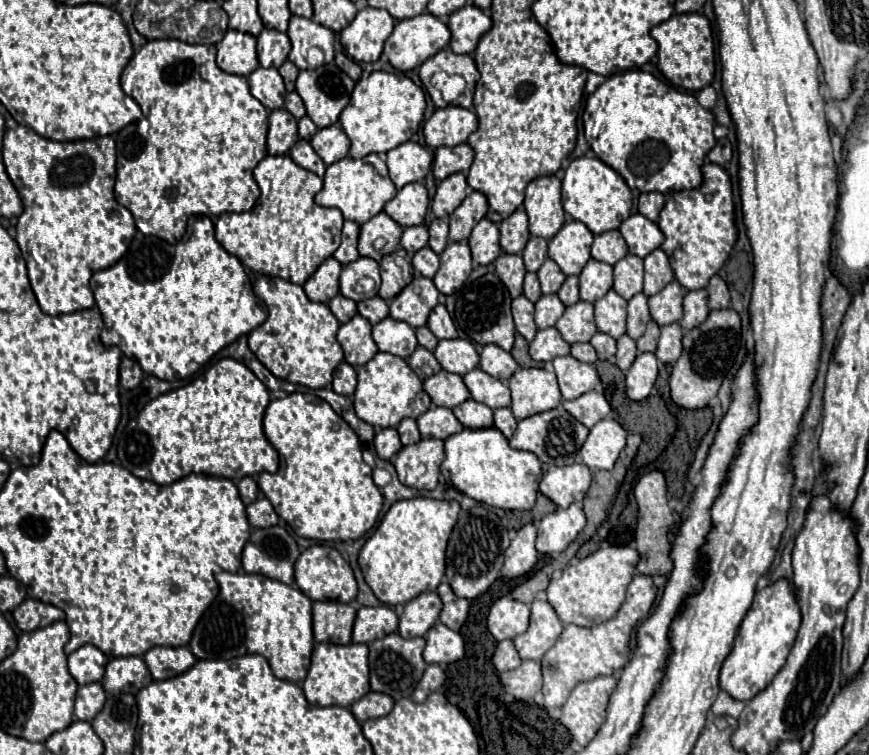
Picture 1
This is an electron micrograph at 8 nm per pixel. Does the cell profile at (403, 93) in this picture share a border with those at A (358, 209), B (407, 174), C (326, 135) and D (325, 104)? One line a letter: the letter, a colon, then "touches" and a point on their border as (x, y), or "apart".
A: touches (365, 155)
B: touches (398, 144)
C: touches (347, 136)
D: touches (347, 103)

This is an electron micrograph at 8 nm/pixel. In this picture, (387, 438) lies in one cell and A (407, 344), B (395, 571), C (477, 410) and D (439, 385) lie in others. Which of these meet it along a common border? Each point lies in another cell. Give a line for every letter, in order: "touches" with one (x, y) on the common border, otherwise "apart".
A: apart
B: apart
C: apart
D: apart

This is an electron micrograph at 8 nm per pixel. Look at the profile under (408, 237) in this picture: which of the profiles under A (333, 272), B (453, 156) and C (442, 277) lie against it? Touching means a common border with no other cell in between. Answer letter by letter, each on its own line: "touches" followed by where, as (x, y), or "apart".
A: apart
B: apart
C: apart

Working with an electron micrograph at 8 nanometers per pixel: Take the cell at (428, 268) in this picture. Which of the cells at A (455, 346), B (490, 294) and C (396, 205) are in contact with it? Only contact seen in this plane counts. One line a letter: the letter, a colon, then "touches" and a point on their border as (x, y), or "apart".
A: apart
B: apart
C: apart

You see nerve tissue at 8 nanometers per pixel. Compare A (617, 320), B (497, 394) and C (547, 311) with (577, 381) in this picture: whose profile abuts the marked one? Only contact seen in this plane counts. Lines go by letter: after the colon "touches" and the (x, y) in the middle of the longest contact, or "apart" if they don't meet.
A: apart
B: apart
C: apart

